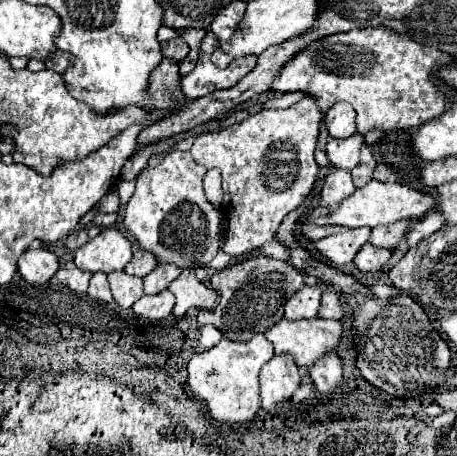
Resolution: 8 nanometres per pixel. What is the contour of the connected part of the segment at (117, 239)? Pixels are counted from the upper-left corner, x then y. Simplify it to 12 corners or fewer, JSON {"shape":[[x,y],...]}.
{"shape":[[101,229],[75,251],[81,271],[119,271],[131,243],[117,229]]}

